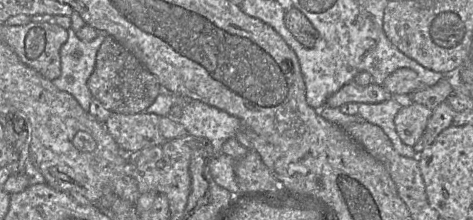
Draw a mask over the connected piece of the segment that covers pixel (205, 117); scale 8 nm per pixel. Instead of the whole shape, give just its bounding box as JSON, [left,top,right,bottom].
[174,98,243,158]

